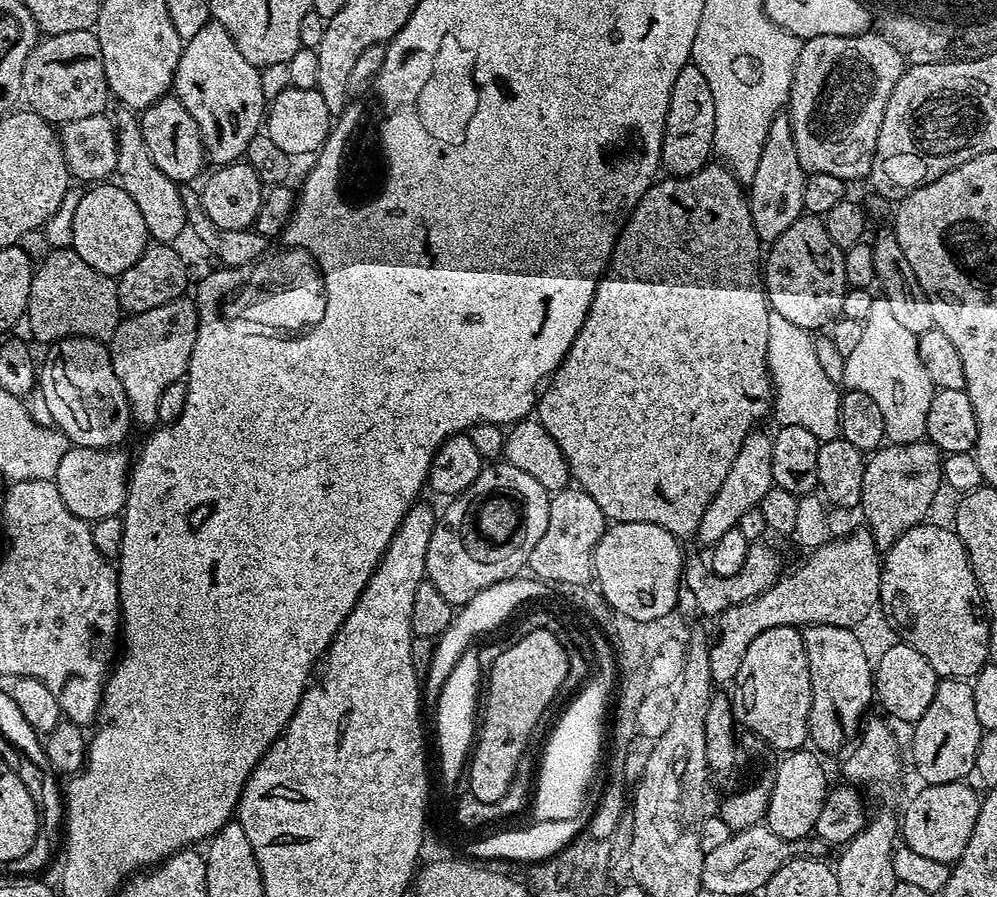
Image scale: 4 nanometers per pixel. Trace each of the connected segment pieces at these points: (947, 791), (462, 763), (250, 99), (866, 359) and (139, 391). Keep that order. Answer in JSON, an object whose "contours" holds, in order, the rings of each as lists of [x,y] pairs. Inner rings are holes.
{"contours":[[[[955,780],[945,784],[924,784],[921,792],[904,808],[902,816],[903,843],[934,862],[951,865],[959,860],[962,850],[970,842],[970,834],[978,822],[981,793],[971,788],[971,783]]],[[[471,646],[464,651],[456,666],[450,672],[439,698],[434,702],[436,716],[436,746],[440,760],[440,774],[443,782],[454,785],[463,777],[467,762],[476,737],[476,717],[482,694],[482,681],[484,678],[484,665],[480,660],[477,647]],[[476,714],[476,717],[474,718]]],[[[210,22],[194,34],[182,48],[174,77],[174,95],[190,110],[204,139],[204,150],[213,165],[237,163],[245,155],[250,140],[266,120],[265,77],[242,53],[226,26]]],[[[873,299],[868,319],[864,321],[862,339],[852,353],[844,357],[846,374],[844,384],[853,392],[870,394],[878,402],[884,419],[884,435],[894,444],[918,444],[927,437],[926,414],[930,414],[930,402],[934,389],[922,358],[918,358],[917,336],[910,334],[906,326],[894,318],[890,302]]],[[[181,298],[154,306],[154,310],[125,315],[114,330],[108,353],[112,355],[114,374],[118,374],[122,390],[126,390],[132,418],[137,425],[155,425],[158,400],[162,398],[166,386],[187,377],[199,321],[200,313],[196,310],[195,299]]]]}

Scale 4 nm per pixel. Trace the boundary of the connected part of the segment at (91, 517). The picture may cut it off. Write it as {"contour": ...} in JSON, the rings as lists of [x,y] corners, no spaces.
{"contour":[[[69,447],[68,453],[62,458],[62,466],[58,466],[58,474],[54,481],[58,494],[62,494],[62,502],[68,508],[76,508],[76,516],[89,522],[104,518],[104,512],[111,516],[120,516],[124,504],[128,500],[130,481],[130,460],[120,453],[120,450],[93,450],[91,448]]]}

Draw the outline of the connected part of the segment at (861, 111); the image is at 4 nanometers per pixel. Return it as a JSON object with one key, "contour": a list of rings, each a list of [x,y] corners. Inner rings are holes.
{"contour":[[[869,30],[860,36],[819,36],[801,43],[798,62],[794,66],[794,74],[792,75],[786,115],[794,134],[794,150],[798,152],[798,162],[803,166],[805,173],[834,174],[834,178],[842,178],[846,182],[860,180],[863,176],[864,179],[871,177],[872,163],[876,157],[876,147],[878,146],[878,130],[882,130],[882,118],[886,114],[886,102],[890,102],[890,94],[894,90],[898,78],[906,71],[903,54],[887,40],[889,39],[887,35],[881,35],[879,36],[876,30]]]}

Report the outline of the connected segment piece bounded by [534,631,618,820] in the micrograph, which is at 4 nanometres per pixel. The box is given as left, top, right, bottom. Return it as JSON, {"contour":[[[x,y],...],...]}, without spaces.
{"contour":[[[603,631],[596,635],[596,651],[600,652],[600,663],[604,668],[600,668],[600,676],[591,680],[591,685],[587,687],[583,694],[573,695],[568,704],[568,709],[560,716],[560,721],[556,724],[556,729],[548,736],[548,745],[544,748],[544,757],[538,764],[538,775],[534,780],[534,808],[536,804],[537,820],[557,820],[558,818],[574,818],[583,813],[584,791],[588,788],[588,783],[592,780],[592,771],[596,768],[596,759],[600,756],[600,735],[605,735],[604,711],[608,712],[610,705],[606,703],[606,695],[614,692],[614,685],[618,680],[618,668],[614,663],[614,649],[609,637]]]}

